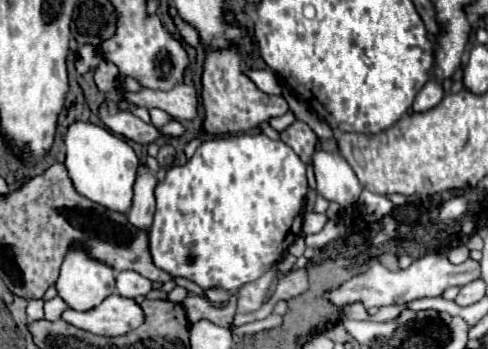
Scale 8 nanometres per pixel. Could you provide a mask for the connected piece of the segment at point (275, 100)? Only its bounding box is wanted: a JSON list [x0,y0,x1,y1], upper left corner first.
[202,48,288,136]

